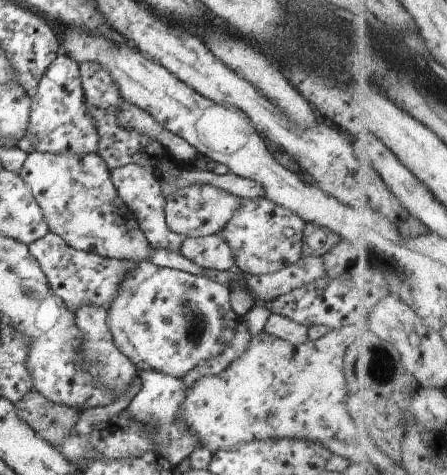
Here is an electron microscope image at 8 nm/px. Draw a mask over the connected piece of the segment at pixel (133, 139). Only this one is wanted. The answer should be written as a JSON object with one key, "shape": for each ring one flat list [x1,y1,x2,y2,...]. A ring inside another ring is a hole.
{"shape":[[82,62,80,64,80,75,88,113,96,121,96,129,100,138,97,154,104,160,110,171,133,163,155,169,160,166,159,164,170,159,171,155,167,147,163,146,158,140,138,133,133,128,127,129,118,122,117,113,125,99,122,97,117,83,99,63]]}

